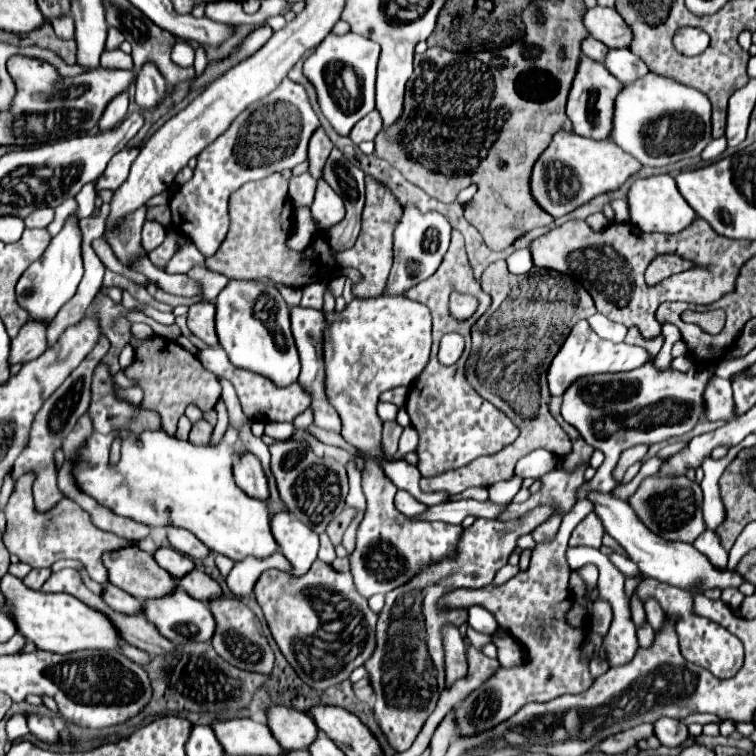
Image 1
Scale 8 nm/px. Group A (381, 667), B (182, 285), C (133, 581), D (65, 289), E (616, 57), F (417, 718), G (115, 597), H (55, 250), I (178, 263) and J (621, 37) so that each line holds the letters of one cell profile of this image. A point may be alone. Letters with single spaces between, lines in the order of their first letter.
A F
B
C
D H
E
G
I
J

